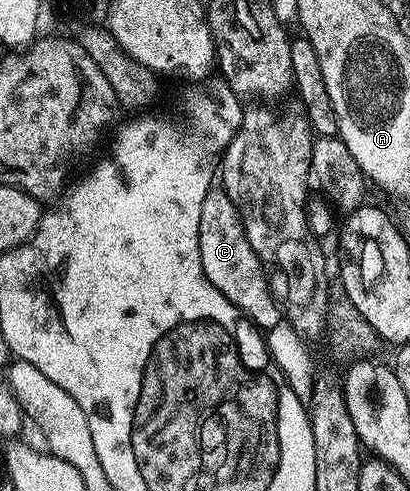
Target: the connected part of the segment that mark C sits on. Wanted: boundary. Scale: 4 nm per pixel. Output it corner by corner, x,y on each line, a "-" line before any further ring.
211,188
205,195
205,203
201,203
199,246
201,267
209,283
213,283
213,287
217,287
225,299
232,301
242,316
263,331
280,324
281,306
270,291
268,274
261,268
259,256
253,247
249,247
249,239
243,230
243,218
222,188

